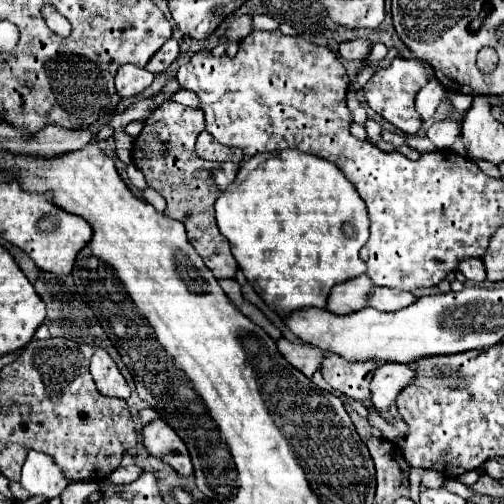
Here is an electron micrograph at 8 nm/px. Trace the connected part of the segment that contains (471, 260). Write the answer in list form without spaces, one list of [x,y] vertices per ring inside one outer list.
[[[467,257],[467,259],[461,259],[459,261],[459,271],[471,279],[471,281],[485,281],[485,269],[483,269],[483,261],[477,259],[477,257]]]

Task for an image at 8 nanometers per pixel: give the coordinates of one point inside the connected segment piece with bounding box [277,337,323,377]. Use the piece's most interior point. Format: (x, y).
(306, 358)

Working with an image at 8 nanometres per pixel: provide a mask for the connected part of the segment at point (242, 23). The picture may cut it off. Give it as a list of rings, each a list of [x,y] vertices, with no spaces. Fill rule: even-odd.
[[[241,15],[241,17],[237,17],[237,19],[229,25],[229,29],[225,31],[225,39],[227,39],[227,41],[241,41],[241,39],[247,37],[251,31],[253,31],[253,27],[251,27],[251,15]]]

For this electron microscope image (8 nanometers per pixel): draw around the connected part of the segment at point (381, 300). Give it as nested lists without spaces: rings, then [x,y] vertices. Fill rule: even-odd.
[[[379,287],[379,289],[375,289],[375,293],[371,293],[371,307],[379,309],[379,311],[399,311],[399,309],[409,307],[415,301],[417,301],[417,297],[413,293],[401,291],[401,289]]]

